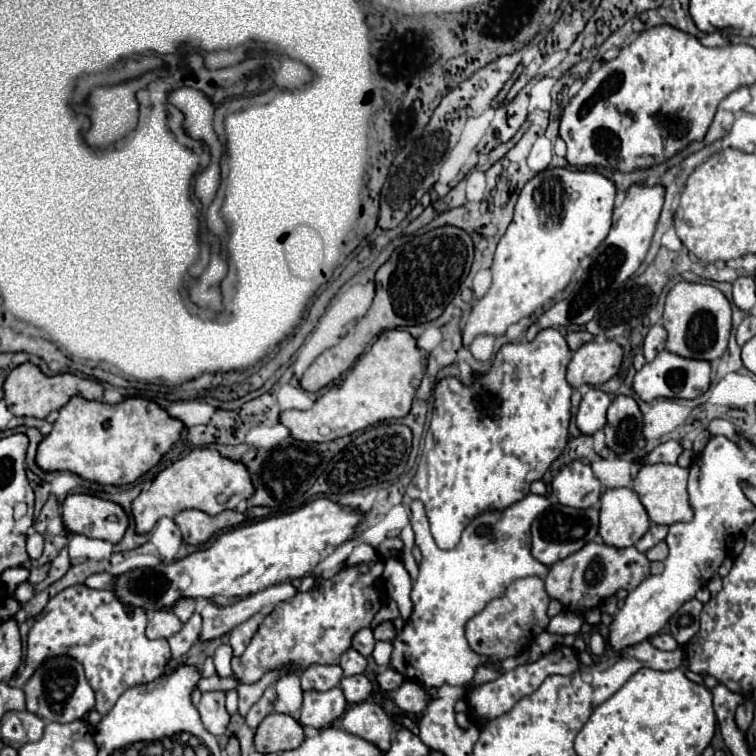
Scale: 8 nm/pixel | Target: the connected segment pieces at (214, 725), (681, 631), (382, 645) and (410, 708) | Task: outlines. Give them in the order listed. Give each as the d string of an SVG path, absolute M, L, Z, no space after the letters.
M205 691L197 709L209 733L221 737L227 731L229 713L225 709L225 691Z
M691 599L681 605L679 613L669 619L671 635L679 645L685 645L697 631L699 631L699 615L701 615L703 603L697 599Z
M377 641L375 651L373 651L375 663L377 665L387 665L389 663L389 657L391 657L391 651L393 651L393 645L389 641Z
M405 681L395 691L395 703L399 709L403 709L407 713L423 713L427 709L427 705L431 703L431 695L425 691L423 685Z

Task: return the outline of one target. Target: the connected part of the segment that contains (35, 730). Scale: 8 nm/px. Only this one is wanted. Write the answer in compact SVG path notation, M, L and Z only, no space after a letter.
M17 711L15 715L23 721L23 725L27 729L27 741L39 741L43 737L45 721L39 715L35 715L31 711Z

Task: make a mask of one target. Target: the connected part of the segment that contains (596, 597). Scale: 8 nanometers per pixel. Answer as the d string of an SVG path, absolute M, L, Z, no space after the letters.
M591 541L581 551L569 555L563 561L557 561L557 565L549 567L549 573L545 577L545 589L551 599L561 601L561 605L571 613L583 613L587 609L597 607L603 599L615 595L619 589L635 589L643 579L647 579L649 573L649 559L639 553L635 547L609 547L605 543Z

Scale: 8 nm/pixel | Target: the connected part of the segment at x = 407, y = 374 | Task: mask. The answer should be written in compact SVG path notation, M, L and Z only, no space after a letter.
M383 331L373 347L365 355L361 355L349 369L349 375L345 375L343 381L333 385L323 397L319 397L311 409L283 411L279 415L279 421L291 431L295 439L323 443L351 435L379 421L401 419L411 409L425 369L427 353L421 353L421 349L417 349L415 339L407 331Z

